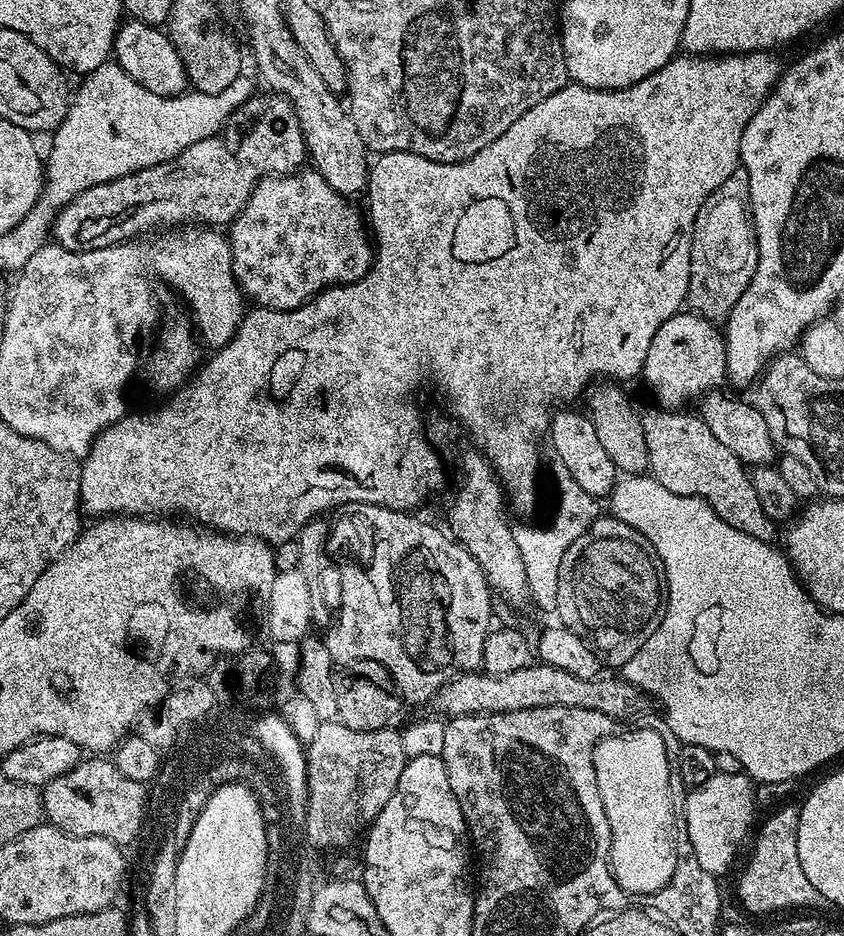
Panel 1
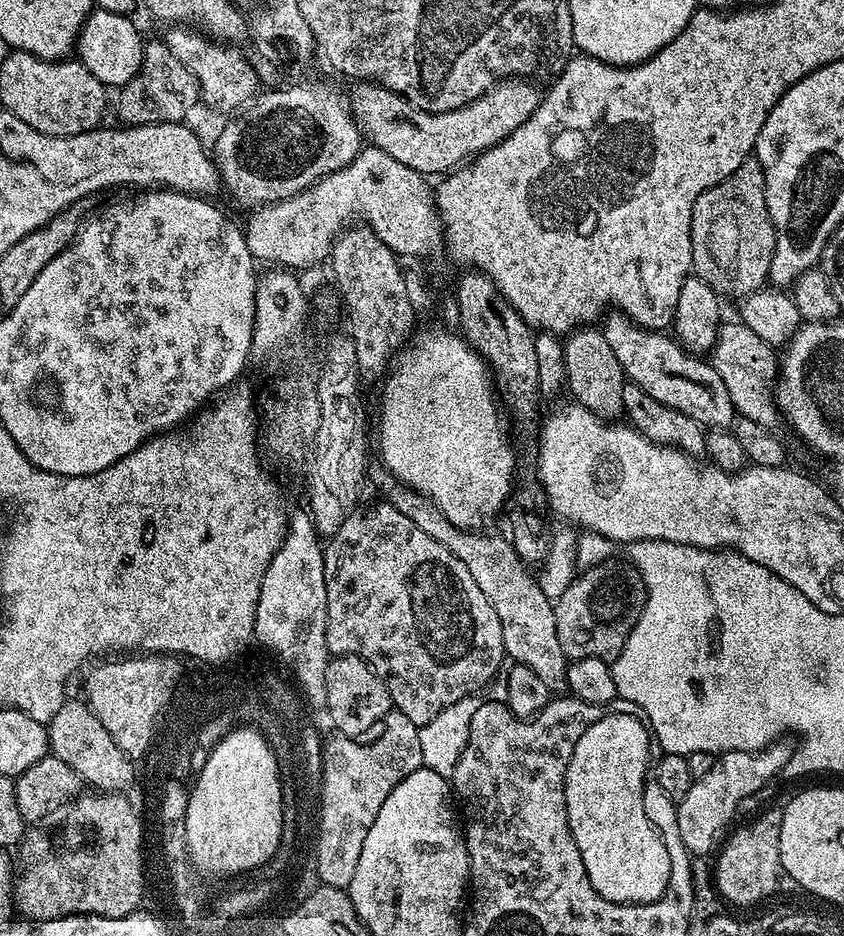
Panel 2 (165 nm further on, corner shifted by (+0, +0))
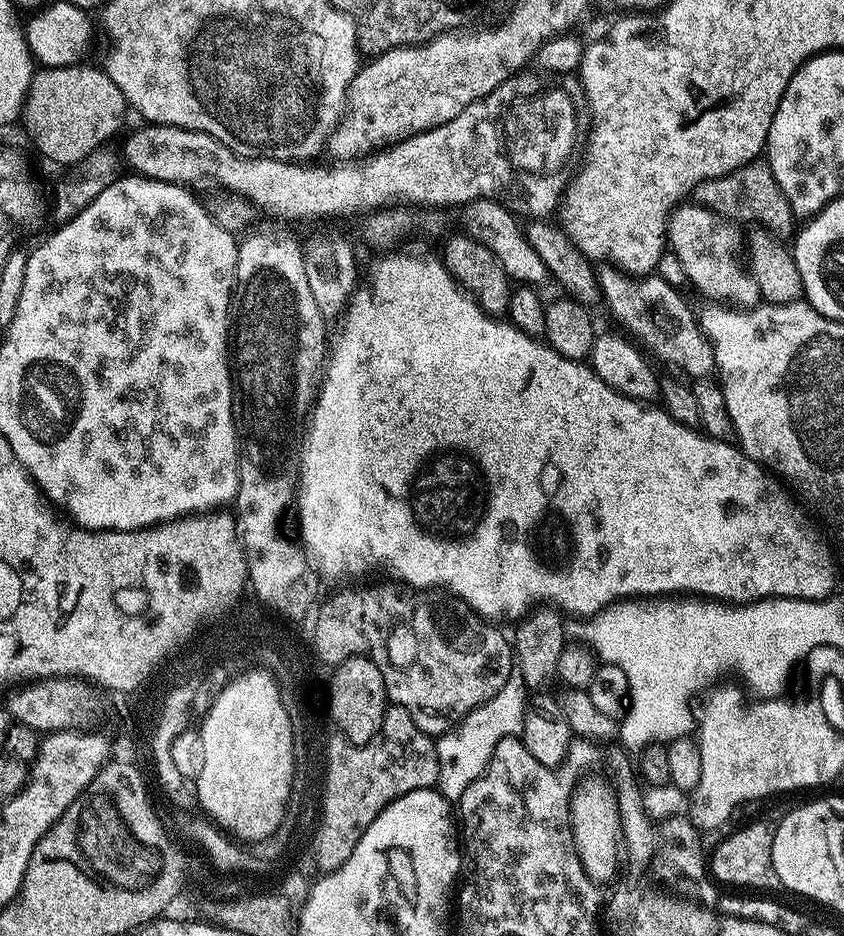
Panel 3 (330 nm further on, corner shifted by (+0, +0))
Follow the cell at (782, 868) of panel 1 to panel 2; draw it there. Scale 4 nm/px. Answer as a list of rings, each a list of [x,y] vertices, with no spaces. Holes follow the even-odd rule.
[[[779,807],[761,811],[749,824],[737,827],[723,841],[714,861],[715,889],[725,901],[732,904],[756,904],[779,888],[789,887],[788,875],[780,861],[782,811]],[[757,819],[757,820],[756,820]],[[737,831],[737,832],[736,832]],[[736,832],[736,833],[735,833]],[[720,856],[720,857],[719,857]],[[728,899],[728,900],[727,900]]]

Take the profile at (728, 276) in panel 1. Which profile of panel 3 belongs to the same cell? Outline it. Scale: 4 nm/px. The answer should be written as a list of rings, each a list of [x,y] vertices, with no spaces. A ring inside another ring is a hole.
[[[763,159],[752,160],[746,166],[725,176],[703,180],[692,192],[691,199],[737,225],[759,226],[780,238],[793,235],[794,217],[790,210],[790,202],[786,194],[782,194],[770,166]]]

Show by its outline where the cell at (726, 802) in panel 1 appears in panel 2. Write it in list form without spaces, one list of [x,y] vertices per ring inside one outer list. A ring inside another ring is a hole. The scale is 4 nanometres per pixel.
[[[788,742],[774,743],[760,752],[725,752],[717,755],[714,767],[703,778],[692,781],[690,790],[686,790],[676,810],[682,842],[686,842],[693,857],[704,858],[707,852],[715,853],[733,827],[736,808],[738,812],[745,798],[769,787],[773,783],[771,780],[787,769],[794,748],[791,743],[784,743]]]

